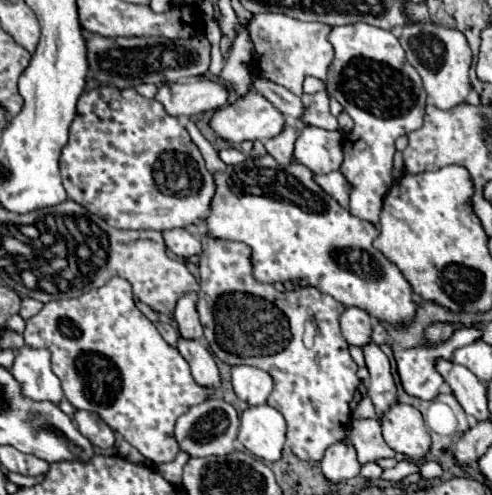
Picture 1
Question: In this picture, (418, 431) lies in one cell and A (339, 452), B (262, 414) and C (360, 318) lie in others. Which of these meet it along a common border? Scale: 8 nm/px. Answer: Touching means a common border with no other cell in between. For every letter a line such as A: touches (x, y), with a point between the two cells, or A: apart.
A: apart
B: apart
C: apart

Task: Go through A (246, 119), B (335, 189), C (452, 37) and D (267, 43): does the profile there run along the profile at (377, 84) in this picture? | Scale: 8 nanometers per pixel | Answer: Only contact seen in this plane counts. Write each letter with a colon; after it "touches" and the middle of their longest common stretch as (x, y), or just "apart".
A: apart
B: touches (349, 185)
C: touches (413, 67)
D: touches (333, 51)

